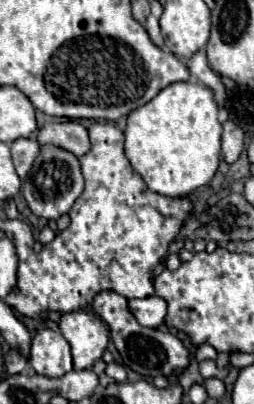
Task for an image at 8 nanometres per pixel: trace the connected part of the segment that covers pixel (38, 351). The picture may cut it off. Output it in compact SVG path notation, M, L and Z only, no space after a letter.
M42 328L30 346L30 366L44 376L60 376L72 370L71 347L60 332Z

